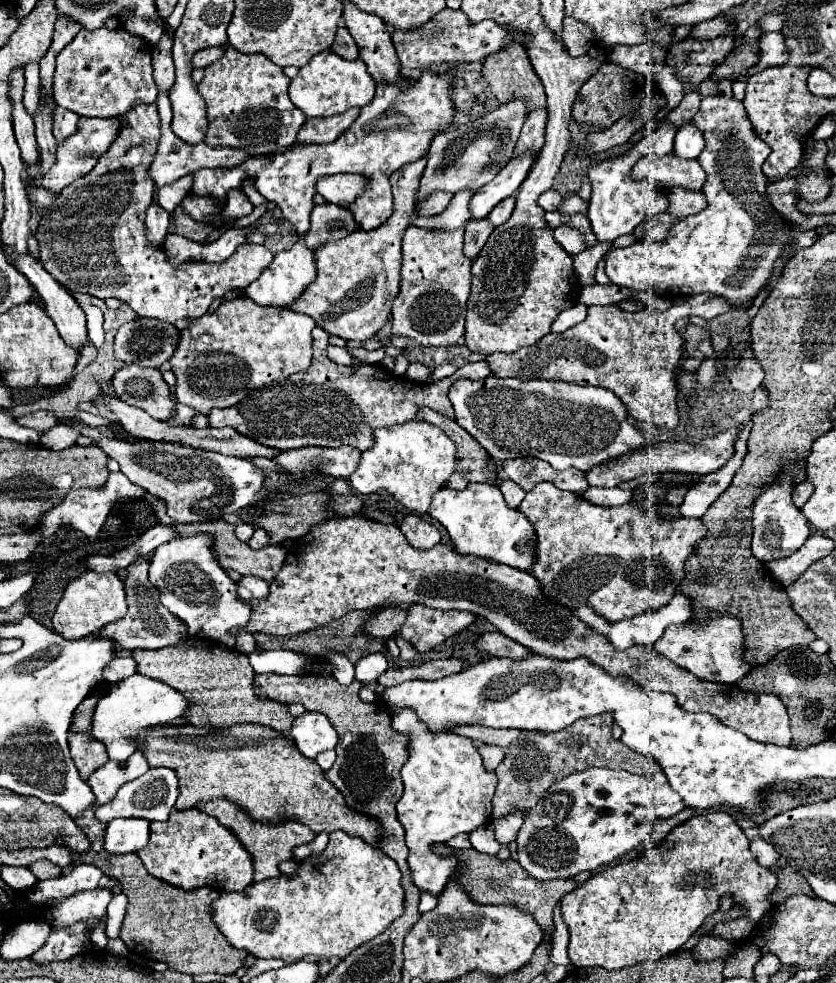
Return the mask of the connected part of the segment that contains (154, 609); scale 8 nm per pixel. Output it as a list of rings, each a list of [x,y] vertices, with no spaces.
[[[138,555],[138,557],[140,557],[138,561],[126,567],[128,577],[124,581],[124,591],[126,591],[126,601],[128,601],[128,613],[124,619],[118,619],[106,625],[100,631],[100,635],[118,641],[122,649],[162,649],[174,643],[182,643],[182,639],[188,637],[186,625],[160,603],[158,589],[148,581],[150,557],[144,557],[144,555]]]

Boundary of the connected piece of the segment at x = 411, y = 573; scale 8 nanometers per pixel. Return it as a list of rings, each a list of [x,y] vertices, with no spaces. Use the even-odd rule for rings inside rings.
[[[334,517],[316,525],[308,535],[292,543],[282,571],[270,583],[270,595],[248,603],[254,607],[254,615],[244,629],[236,629],[232,635],[238,631],[298,635],[326,625],[352,609],[402,603],[472,611],[532,653],[564,661],[586,657],[614,677],[622,675],[644,689],[674,693],[684,711],[712,713],[724,725],[742,731],[754,741],[790,745],[788,713],[780,697],[770,693],[748,693],[736,685],[696,679],[686,669],[670,663],[662,653],[656,653],[646,645],[614,651],[602,635],[586,627],[570,609],[546,601],[540,583],[530,573],[496,565],[482,557],[464,557],[446,543],[438,543],[430,551],[418,551],[408,545],[408,539],[396,525],[384,525],[364,517]]]

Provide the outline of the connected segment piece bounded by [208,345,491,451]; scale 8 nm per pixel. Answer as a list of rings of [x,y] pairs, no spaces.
[[[318,345],[314,347],[310,369],[252,391],[234,407],[210,411],[210,427],[234,427],[238,433],[276,449],[350,445],[366,451],[366,447],[374,443],[374,429],[414,421],[424,407],[454,419],[454,409],[448,399],[450,385],[459,378],[479,380],[491,374],[488,364],[479,361],[464,364],[452,376],[432,385],[412,383],[406,375],[396,377],[392,371],[378,365],[360,363],[360,367],[352,371],[352,365],[330,361],[322,347],[324,345],[320,345],[320,349]]]

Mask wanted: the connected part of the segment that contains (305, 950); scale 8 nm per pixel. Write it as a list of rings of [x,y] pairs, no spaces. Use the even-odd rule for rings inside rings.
[[[334,831],[330,833],[326,851],[320,857],[304,859],[294,877],[280,875],[256,885],[248,885],[244,891],[224,893],[212,903],[210,915],[228,943],[232,943],[236,949],[246,949],[254,957],[276,957],[292,963],[308,955],[314,955],[316,959],[330,959],[338,955],[344,959],[352,949],[386,931],[386,927],[402,915],[402,901],[404,891],[396,861],[390,859],[382,849],[368,845],[358,837],[344,831]]]

